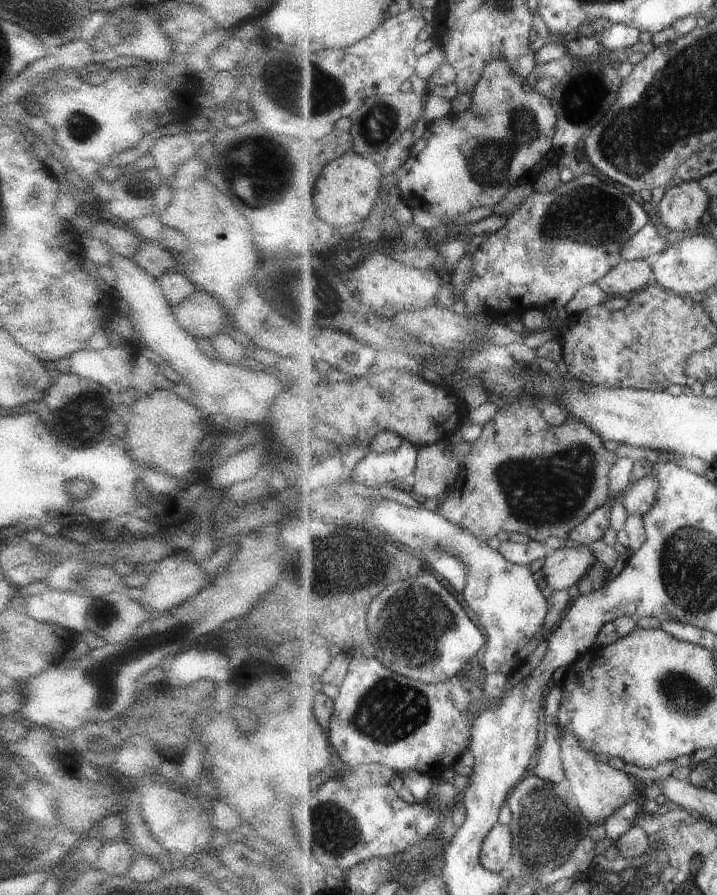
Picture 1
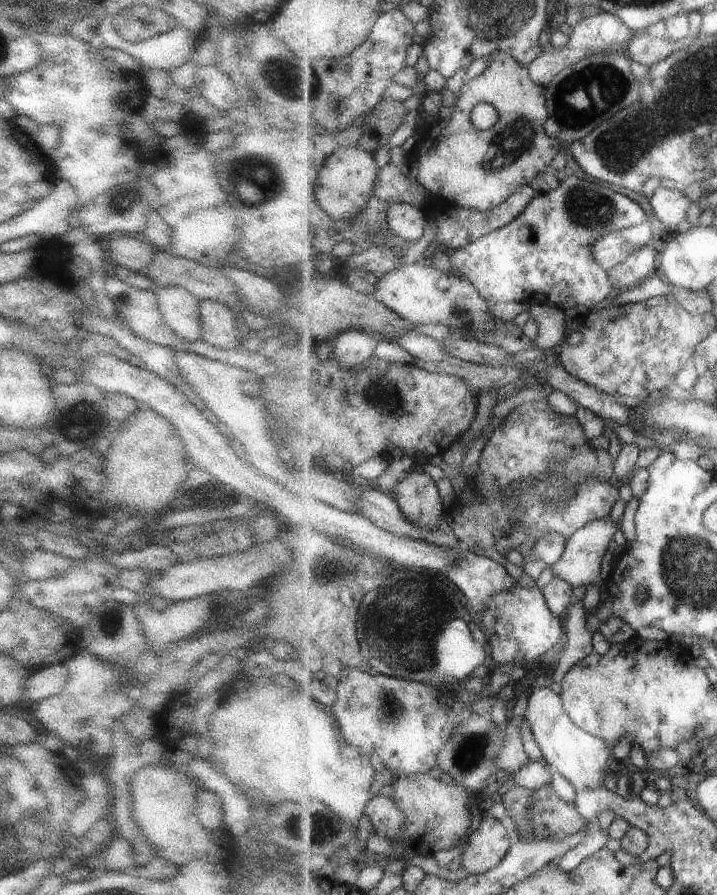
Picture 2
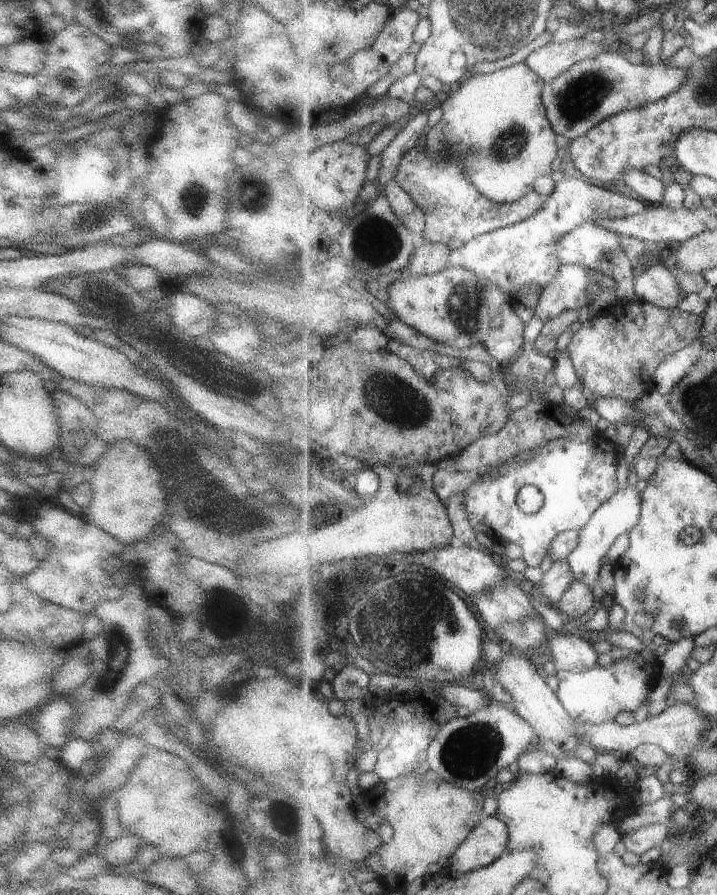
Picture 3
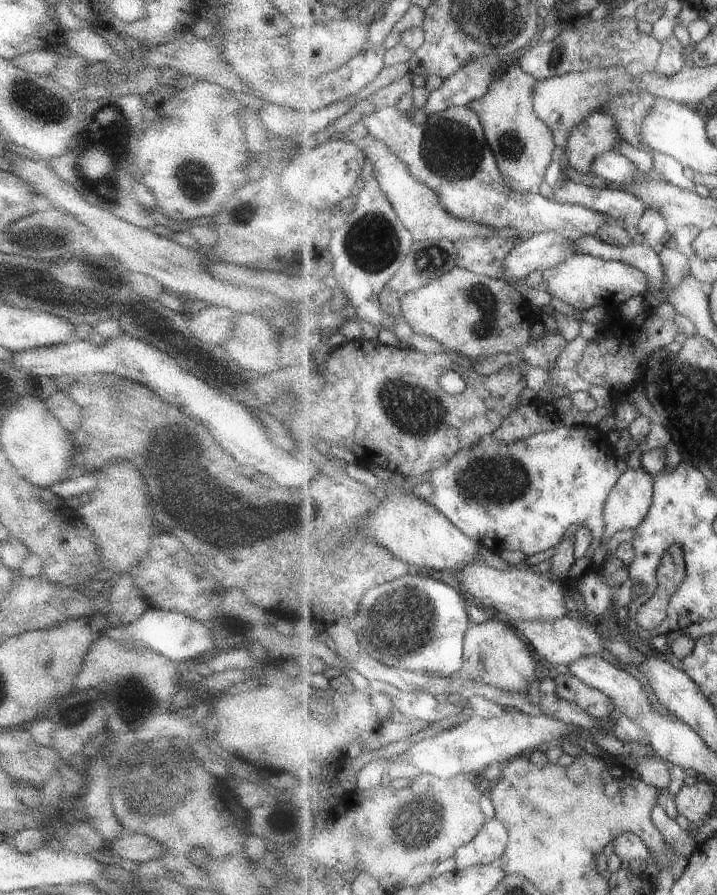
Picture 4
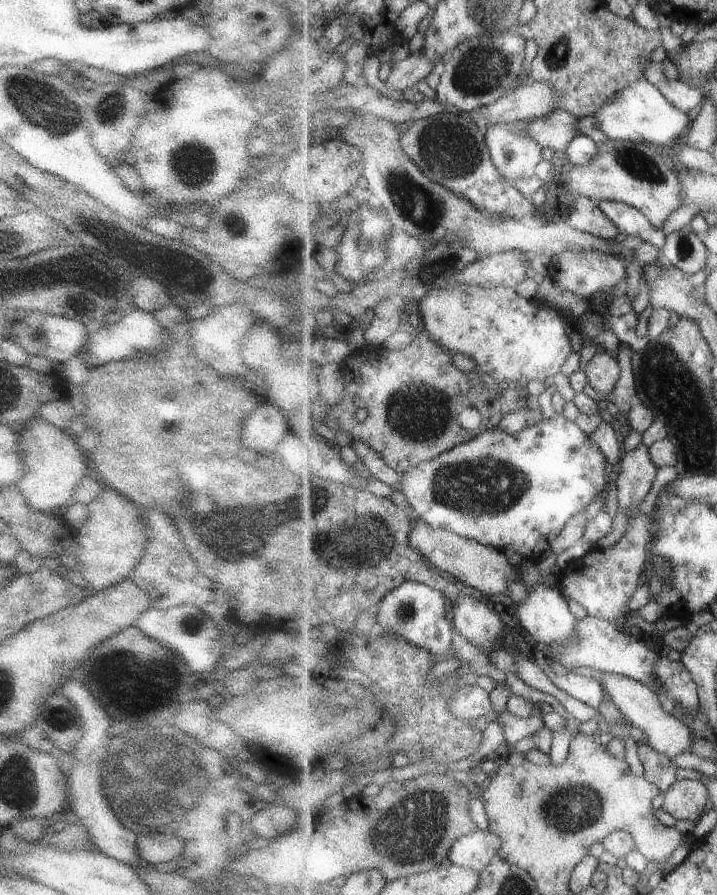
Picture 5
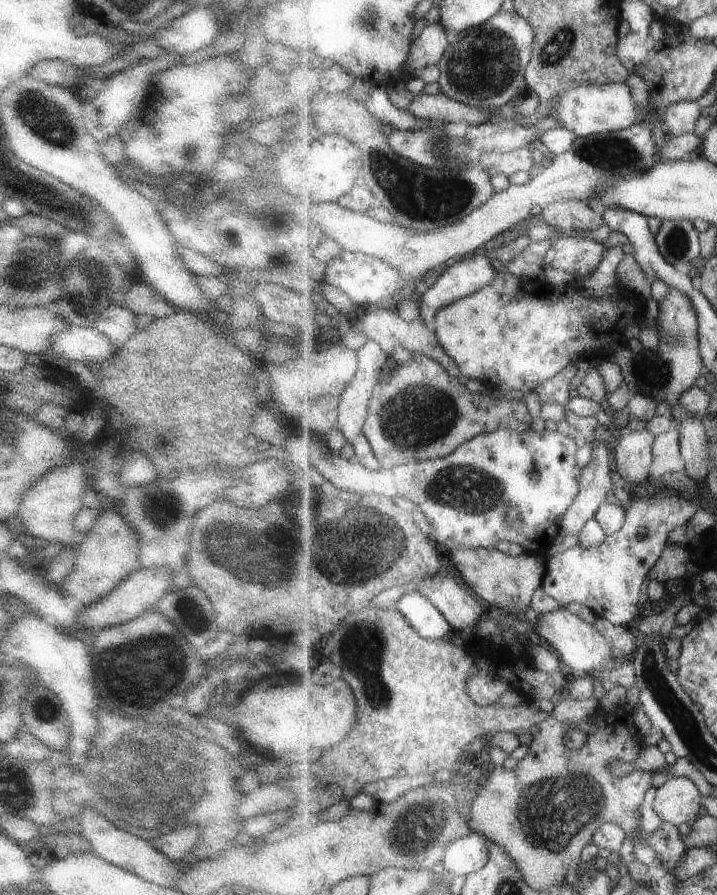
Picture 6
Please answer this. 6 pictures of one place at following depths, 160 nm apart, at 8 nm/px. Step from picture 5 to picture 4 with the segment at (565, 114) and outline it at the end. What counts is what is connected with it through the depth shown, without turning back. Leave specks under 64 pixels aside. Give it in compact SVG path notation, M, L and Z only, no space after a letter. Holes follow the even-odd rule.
M594 113L581 120L567 136L565 152L578 172L590 172L601 154L615 151L623 138L617 134L611 114Z

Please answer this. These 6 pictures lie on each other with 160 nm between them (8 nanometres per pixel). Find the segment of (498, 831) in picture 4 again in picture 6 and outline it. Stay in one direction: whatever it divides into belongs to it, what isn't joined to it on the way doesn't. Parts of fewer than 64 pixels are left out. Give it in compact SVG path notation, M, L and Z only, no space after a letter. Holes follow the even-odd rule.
M473 831L454 840L442 860L445 872L452 876L467 876L481 870L490 861L491 842L481 833Z

